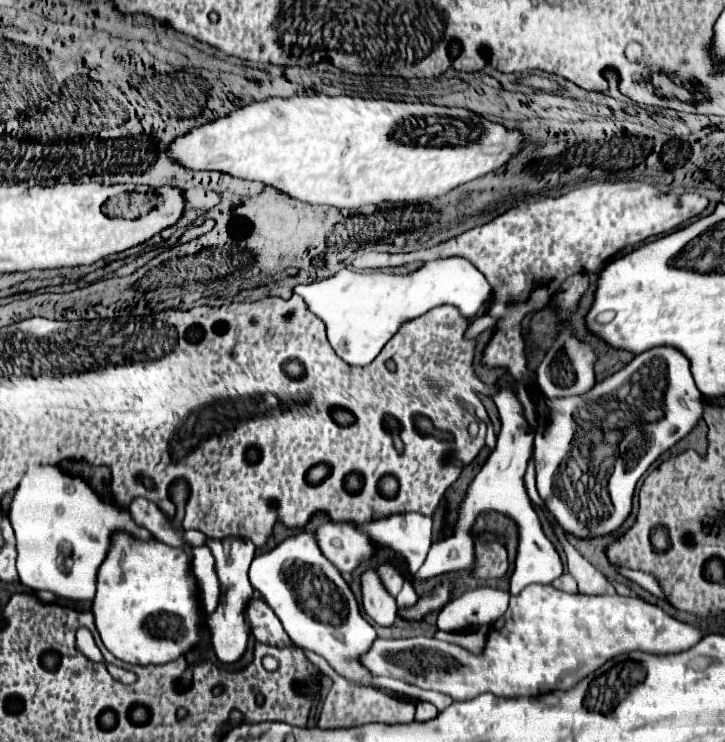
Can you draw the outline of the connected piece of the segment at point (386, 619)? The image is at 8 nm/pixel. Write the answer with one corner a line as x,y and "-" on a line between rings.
369,567
361,575
363,609
377,625
391,625
397,619
395,597
385,589
375,567

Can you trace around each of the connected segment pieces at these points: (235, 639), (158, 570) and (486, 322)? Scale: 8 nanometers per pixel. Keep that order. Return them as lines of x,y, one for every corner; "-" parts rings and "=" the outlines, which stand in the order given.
225,537
225,539
207,539
207,547
215,557
215,573
221,583
219,605
207,617
207,625
211,629
211,643
221,663
235,663
245,653
249,641
249,623
245,611
253,597
253,587
249,583
249,565
255,557
255,545
249,539
=
115,533
111,539
111,549
97,573
97,595
93,599
95,625
101,635
103,645
121,661
133,665
163,665
189,651
205,635
199,631
197,599
193,583
189,579
189,561
181,549
169,547
157,539
137,541
127,533
=
485,315
477,319
472,325
470,325
467,331
467,335
465,335
465,337
467,337
467,339
473,339
481,332
492,328
496,322
496,318
493,318
489,315

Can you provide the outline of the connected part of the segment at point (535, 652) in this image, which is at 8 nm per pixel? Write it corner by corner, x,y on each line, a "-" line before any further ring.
529,585
519,595
511,597
509,609
493,623
489,629
487,645
483,655
475,657
459,645
439,641
433,637
413,637
413,639
377,639
367,655
361,657
361,663
373,673
383,677
401,679
413,683
421,689
441,691
453,701
467,701
481,693
493,693
497,697
533,697
549,693
555,689
575,687
585,673
593,673
605,661
629,653
629,651
647,651
647,653
681,653
697,645
707,633
699,625
691,625
667,615
661,607
651,605
639,597
621,597
621,595
581,595
581,593
563,593
553,585

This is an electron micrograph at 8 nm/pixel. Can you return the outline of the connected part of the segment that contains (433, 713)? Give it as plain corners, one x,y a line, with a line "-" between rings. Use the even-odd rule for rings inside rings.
417,703
417,713
415,713
415,721
423,723
423,721
431,721
433,717
437,717
439,711
435,705
431,703

